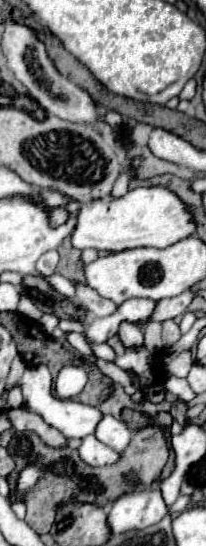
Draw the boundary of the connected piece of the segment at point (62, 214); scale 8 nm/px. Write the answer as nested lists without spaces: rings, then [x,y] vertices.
[[[61,205],[61,207],[45,207],[45,211],[47,211],[51,227],[59,227],[59,225],[67,223],[67,219],[69,219],[69,211],[65,209],[65,205]]]

